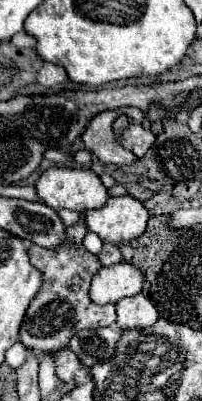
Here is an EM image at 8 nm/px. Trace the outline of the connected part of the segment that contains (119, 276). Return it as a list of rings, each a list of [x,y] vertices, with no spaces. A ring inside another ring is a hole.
[[[129,263],[101,267],[91,279],[89,297],[97,305],[117,303],[123,297],[141,293],[143,281],[145,277],[139,273],[139,269]]]

